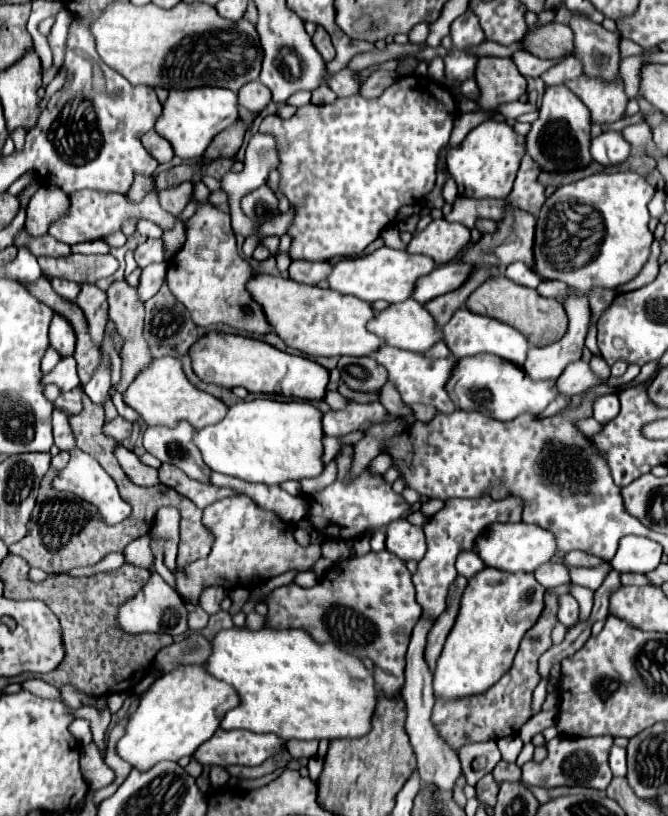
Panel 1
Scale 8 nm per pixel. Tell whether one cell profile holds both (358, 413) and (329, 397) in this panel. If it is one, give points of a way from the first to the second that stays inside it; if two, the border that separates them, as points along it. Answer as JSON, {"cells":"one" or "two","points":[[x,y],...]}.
{"cells":"two","points":[[331,409],[342,410],[342,408],[345,408],[347,404],[346,398]]}

